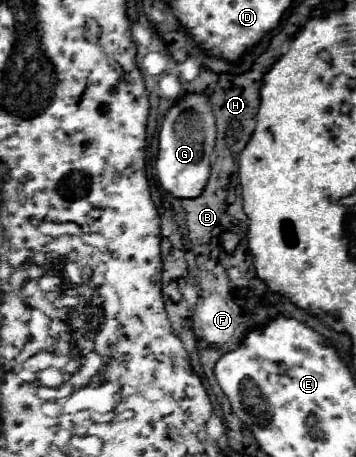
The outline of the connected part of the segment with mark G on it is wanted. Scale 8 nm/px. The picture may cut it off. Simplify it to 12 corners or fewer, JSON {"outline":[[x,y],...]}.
{"outline":[[186,95],[160,127],[158,181],[196,199],[210,179],[216,123]]}

